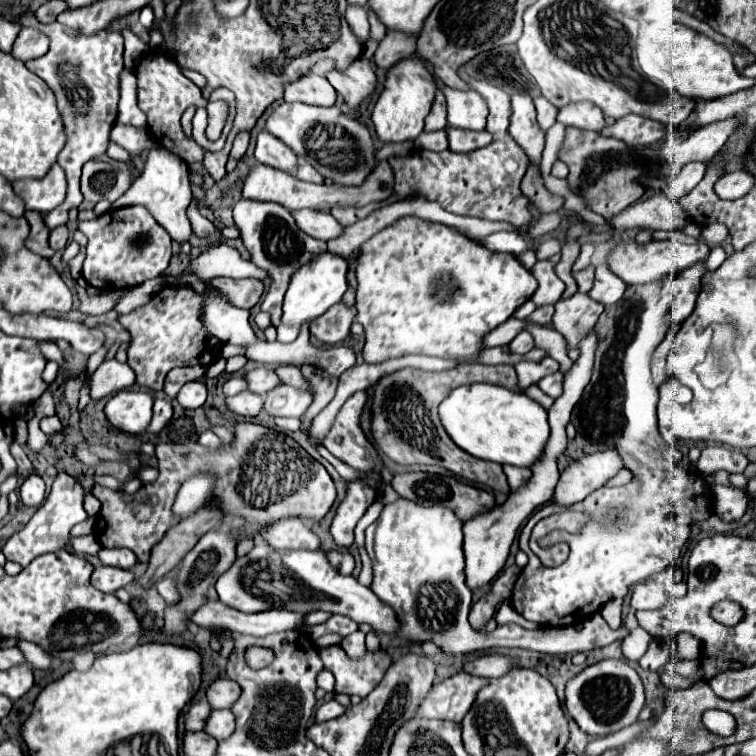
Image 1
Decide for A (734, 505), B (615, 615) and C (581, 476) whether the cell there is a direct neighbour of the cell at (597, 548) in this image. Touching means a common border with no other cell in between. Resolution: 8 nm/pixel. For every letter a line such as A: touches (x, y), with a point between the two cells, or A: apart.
A: touches (712, 499)
B: touches (609, 600)
C: touches (578, 501)

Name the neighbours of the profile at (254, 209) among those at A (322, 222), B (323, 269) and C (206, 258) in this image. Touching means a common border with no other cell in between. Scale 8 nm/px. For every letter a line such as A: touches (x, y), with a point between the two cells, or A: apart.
A: touches (305, 231)
B: touches (289, 282)
C: touches (260, 267)

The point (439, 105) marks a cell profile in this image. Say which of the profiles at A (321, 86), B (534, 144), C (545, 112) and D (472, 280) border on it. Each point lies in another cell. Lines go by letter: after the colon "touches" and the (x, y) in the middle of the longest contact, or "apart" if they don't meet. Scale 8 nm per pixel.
A: apart
B: apart
C: apart
D: apart

